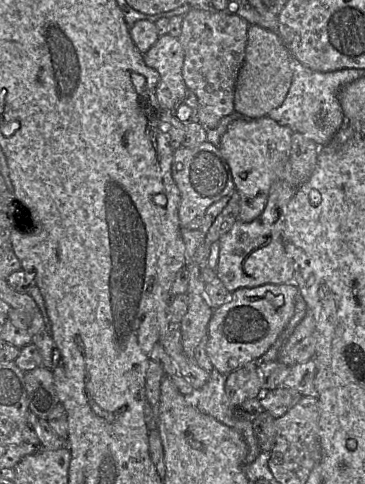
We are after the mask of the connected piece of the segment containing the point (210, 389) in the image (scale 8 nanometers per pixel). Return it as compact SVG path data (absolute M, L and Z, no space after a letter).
M215 368L209 373L210 377L207 383L200 389L194 389L193 393L189 395L190 402L200 412L214 417L219 422L233 428L242 435L248 447L245 465L249 464L261 452L252 422L235 417L234 408L229 405L225 395L227 375L221 374Z

